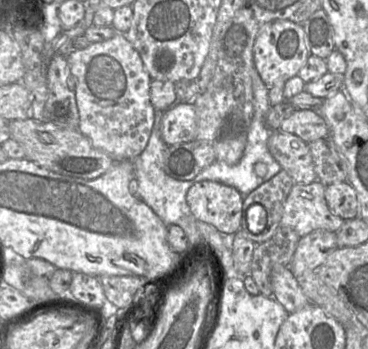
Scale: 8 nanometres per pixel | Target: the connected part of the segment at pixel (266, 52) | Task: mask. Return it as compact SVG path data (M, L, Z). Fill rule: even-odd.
M274 20L263 25L256 36L253 47L255 69L268 87L277 81L286 82L297 76L306 64L309 55L302 26L289 20Z

